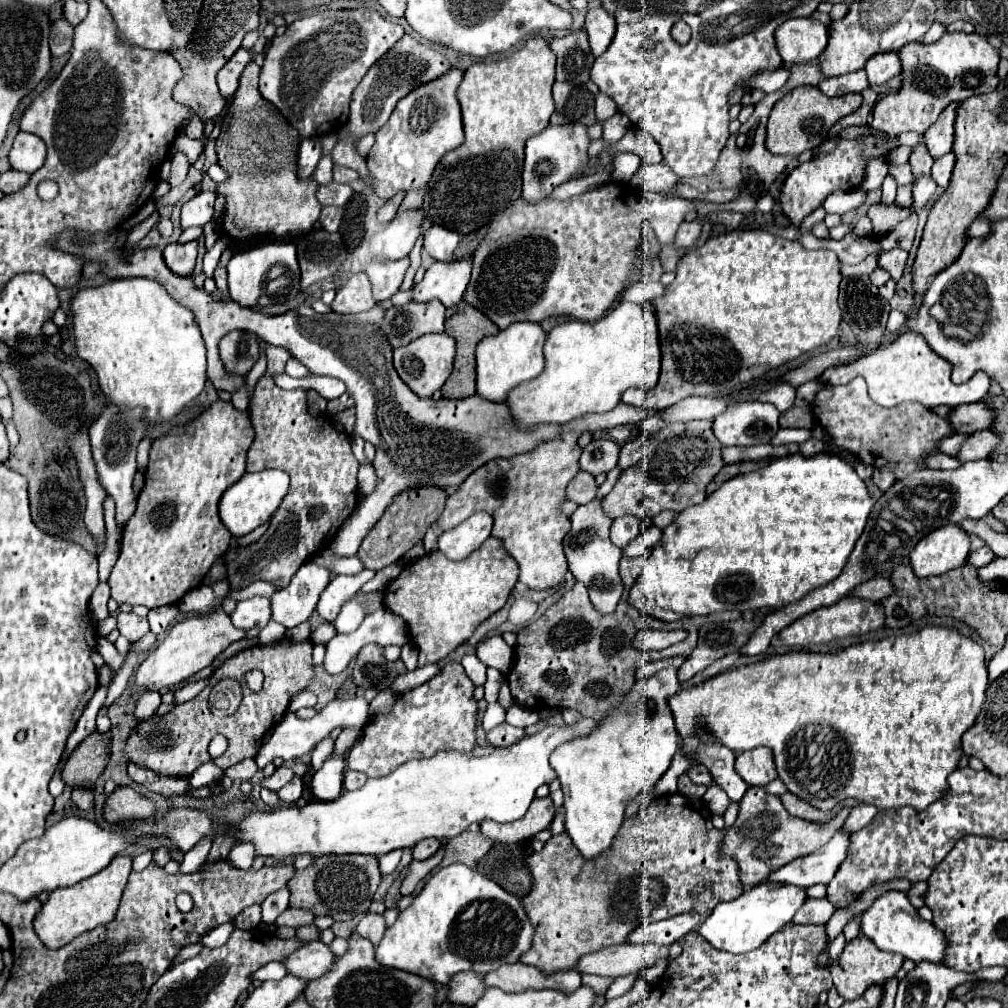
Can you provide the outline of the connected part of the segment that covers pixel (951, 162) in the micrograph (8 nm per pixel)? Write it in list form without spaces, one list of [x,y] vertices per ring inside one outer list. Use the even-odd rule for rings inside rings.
[[[949,152],[949,154],[941,156],[939,160],[935,160],[931,176],[937,182],[937,186],[941,186],[941,188],[947,188],[949,186],[949,178],[951,178],[953,166],[955,166],[955,154],[953,152]]]

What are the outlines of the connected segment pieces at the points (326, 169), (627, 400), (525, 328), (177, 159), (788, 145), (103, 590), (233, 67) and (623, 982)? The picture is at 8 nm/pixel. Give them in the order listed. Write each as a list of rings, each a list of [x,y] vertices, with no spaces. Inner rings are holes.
[[[321,158],[319,166],[317,166],[315,172],[313,172],[313,178],[315,178],[319,184],[329,184],[329,182],[333,182],[333,162],[331,162],[331,158]]]
[[[629,388],[623,394],[623,404],[627,406],[643,406],[643,402],[645,402],[645,390],[641,388]]]
[[[515,322],[497,336],[487,336],[477,346],[477,394],[489,402],[507,402],[507,396],[519,384],[537,378],[543,372],[543,344],[547,334],[535,322]]]
[[[175,154],[173,160],[171,160],[171,176],[169,176],[169,182],[171,186],[179,186],[185,178],[187,178],[187,170],[189,170],[189,160],[185,154]]]
[[[801,86],[785,94],[773,106],[773,112],[769,116],[767,148],[773,154],[785,154],[785,156],[801,156],[805,150],[817,148],[829,138],[829,130],[837,120],[859,110],[861,100],[863,100],[861,94],[845,94],[839,98],[829,98],[821,94],[819,88],[813,88],[813,86]]]
[[[99,584],[97,590],[93,592],[93,598],[91,598],[91,610],[93,610],[93,614],[95,614],[95,618],[99,622],[109,616],[107,600],[109,600],[109,586],[107,584]]]
[[[239,48],[233,58],[221,68],[221,72],[217,74],[217,82],[219,82],[219,90],[223,94],[225,100],[231,100],[233,94],[237,92],[239,88],[239,76],[241,72],[245,70],[245,66],[249,64],[251,56],[249,56],[249,50],[243,50]]]
[[[621,976],[621,978],[615,978],[615,982],[609,986],[609,990],[607,990],[607,998],[619,998],[619,996],[623,996],[623,994],[627,994],[631,988],[633,988],[633,984],[635,984],[635,976]]]

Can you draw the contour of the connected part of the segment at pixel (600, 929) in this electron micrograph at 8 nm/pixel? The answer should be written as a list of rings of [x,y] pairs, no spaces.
[[[657,798],[643,812],[627,818],[613,840],[613,846],[595,860],[583,860],[567,834],[553,836],[541,852],[531,854],[527,858],[527,868],[533,876],[533,888],[523,898],[523,906],[535,926],[535,936],[533,946],[519,960],[539,968],[543,974],[575,970],[585,954],[627,942],[627,936],[637,928],[637,924],[619,918],[665,920],[687,910],[703,910],[703,904],[707,918],[719,902],[737,898],[743,892],[743,884],[737,878],[737,862],[719,854],[723,830],[713,828],[703,806],[705,802],[699,798],[685,798],[685,802],[677,806],[669,806],[667,802],[663,806],[663,798]]]

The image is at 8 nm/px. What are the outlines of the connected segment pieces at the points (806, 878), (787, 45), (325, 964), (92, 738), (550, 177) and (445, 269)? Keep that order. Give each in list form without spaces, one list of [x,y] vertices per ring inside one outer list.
[[[837,832],[831,842],[827,842],[817,852],[801,856],[785,864],[781,870],[775,870],[767,878],[767,882],[785,882],[801,888],[809,888],[813,884],[829,884],[833,874],[837,872],[837,866],[845,860],[847,844],[849,834]]]
[[[811,16],[791,18],[779,26],[775,42],[785,64],[811,62],[827,46],[827,26]]]
[[[315,940],[299,948],[297,954],[293,952],[283,964],[291,974],[301,976],[305,980],[315,980],[327,974],[333,968],[333,962],[335,962],[335,956],[329,950],[329,946],[323,944],[321,940]]]
[[[89,734],[77,750],[69,756],[63,768],[63,782],[73,788],[93,790],[97,778],[103,774],[107,760],[111,756],[111,734]]]
[[[563,124],[563,126],[547,126],[541,134],[527,140],[525,146],[525,166],[523,166],[523,200],[529,204],[541,202],[551,196],[551,192],[571,180],[583,174],[585,166],[589,164],[589,144],[591,138],[587,134],[587,128],[581,124]]]
[[[471,258],[455,260],[451,264],[433,262],[425,272],[425,278],[411,288],[413,302],[439,300],[447,308],[455,308],[463,300],[463,292],[469,284]]]

